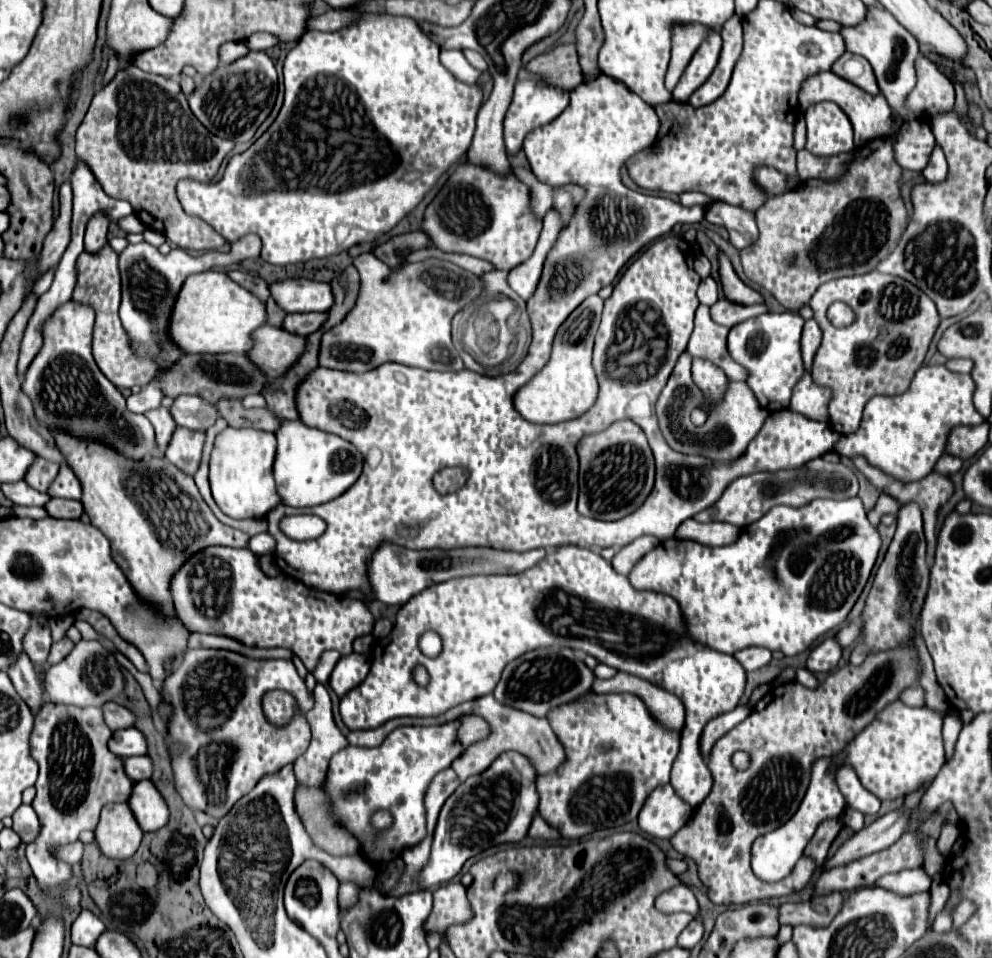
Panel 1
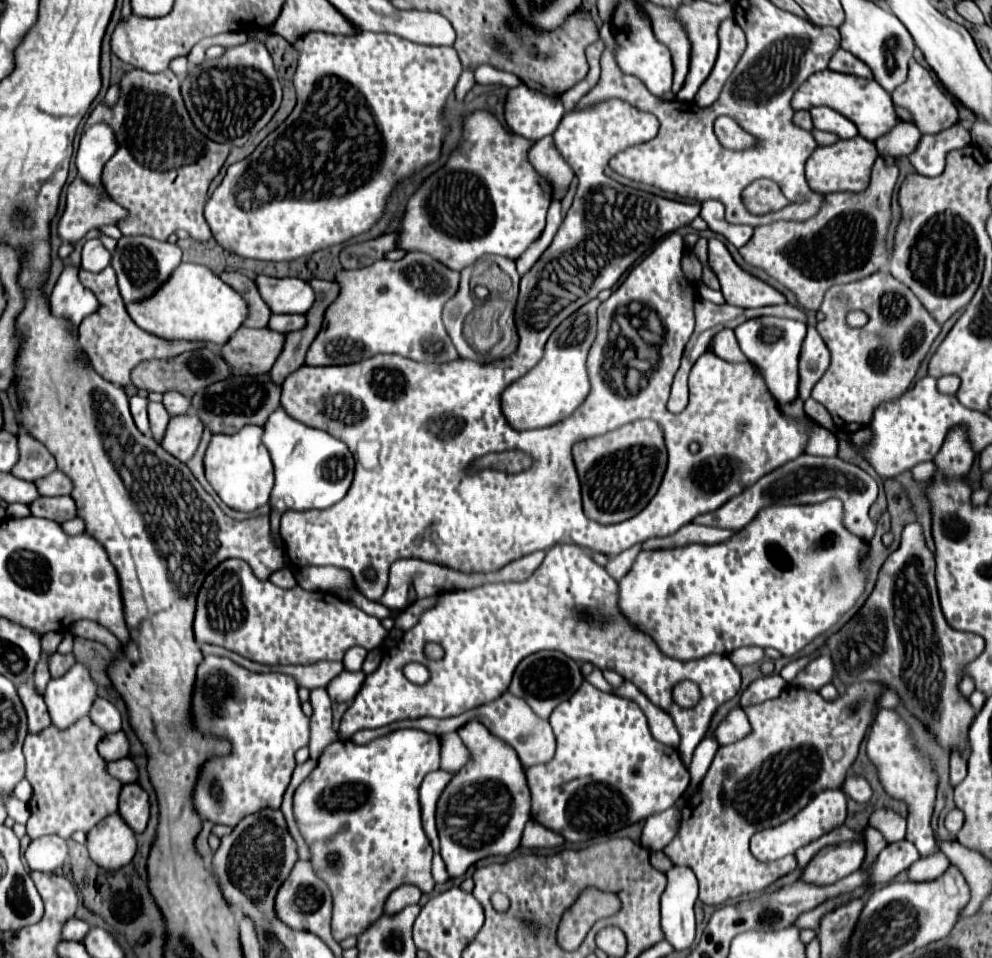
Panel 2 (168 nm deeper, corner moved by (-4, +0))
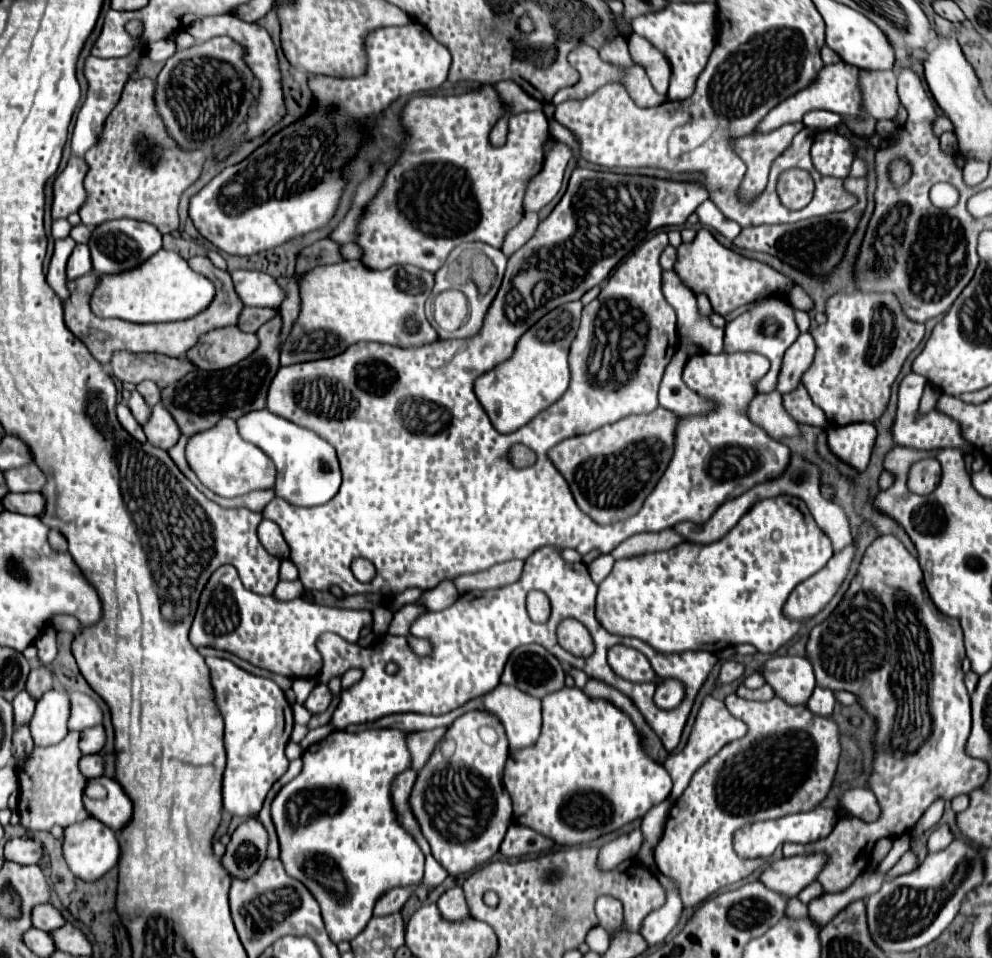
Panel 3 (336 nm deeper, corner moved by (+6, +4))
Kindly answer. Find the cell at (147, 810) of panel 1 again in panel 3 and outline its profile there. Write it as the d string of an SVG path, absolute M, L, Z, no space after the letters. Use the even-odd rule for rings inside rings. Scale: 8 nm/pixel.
M99 776L89 782L103 784L107 788L107 796L101 800L93 800L93 798L85 796L83 806L87 806L87 812L91 814L91 818L97 818L99 822L109 826L111 830L119 832L131 820L131 812L133 812L131 800L127 798L123 788L113 778Z

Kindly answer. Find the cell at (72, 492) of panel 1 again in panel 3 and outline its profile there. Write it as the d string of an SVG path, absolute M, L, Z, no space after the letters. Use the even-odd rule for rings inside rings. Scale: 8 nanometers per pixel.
M35 464L21 466L19 470L7 470L3 472L3 478L9 492L39 492L45 484L45 476Z

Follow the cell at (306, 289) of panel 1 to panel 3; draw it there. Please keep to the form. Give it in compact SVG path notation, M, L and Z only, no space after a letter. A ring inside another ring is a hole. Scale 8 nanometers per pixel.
M235 270L231 272L231 280L239 300L243 300L245 306L273 308L279 306L285 298L285 292L277 286L275 278L265 272L251 274L251 270Z

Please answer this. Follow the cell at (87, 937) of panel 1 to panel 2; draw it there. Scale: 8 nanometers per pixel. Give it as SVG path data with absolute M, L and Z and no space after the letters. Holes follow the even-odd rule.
M71 918L65 926L63 926L63 938L65 940L77 940L77 942L83 942L85 934L89 934L91 926L85 922L85 920L79 920L79 918Z

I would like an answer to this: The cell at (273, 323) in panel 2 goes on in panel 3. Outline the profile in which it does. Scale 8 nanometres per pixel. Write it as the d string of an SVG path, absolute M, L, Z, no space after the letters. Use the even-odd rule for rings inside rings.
M245 306L241 310L241 318L237 322L239 330L243 332L257 332L261 324L265 324L267 320L273 318L273 310L271 308L251 308L251 306Z

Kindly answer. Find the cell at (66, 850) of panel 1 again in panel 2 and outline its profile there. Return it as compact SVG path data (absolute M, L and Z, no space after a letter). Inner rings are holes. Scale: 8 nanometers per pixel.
M43 836L29 844L25 858L31 870L39 872L55 872L65 864L69 856L67 842L57 836Z

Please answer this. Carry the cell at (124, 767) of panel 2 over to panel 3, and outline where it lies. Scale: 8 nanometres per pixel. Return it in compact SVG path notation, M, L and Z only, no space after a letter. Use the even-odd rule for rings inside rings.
M99 754L83 756L79 760L79 770L85 774L85 778L97 778L103 774L103 760Z

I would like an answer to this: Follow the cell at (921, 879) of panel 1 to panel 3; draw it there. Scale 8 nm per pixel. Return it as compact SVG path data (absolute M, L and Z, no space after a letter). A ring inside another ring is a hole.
M939 824L939 826L931 832L931 836L929 836L929 840L927 840L929 852L937 852L937 850L949 846L949 842L953 842L953 838L955 838L953 832L951 832L945 824Z

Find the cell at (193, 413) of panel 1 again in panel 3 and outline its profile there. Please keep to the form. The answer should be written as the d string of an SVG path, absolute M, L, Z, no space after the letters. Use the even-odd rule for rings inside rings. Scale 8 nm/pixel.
M149 380L139 382L139 384L137 384L137 392L145 398L145 402L147 402L149 406L155 406L155 404L159 402L159 394L161 394L161 390L157 388L155 382L149 382Z

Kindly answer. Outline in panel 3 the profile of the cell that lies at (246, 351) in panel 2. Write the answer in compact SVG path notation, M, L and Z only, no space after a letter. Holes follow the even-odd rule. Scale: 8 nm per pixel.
M227 326L203 334L185 356L201 370L221 370L247 358L257 344L259 340L255 334L245 334L237 330L237 326Z

